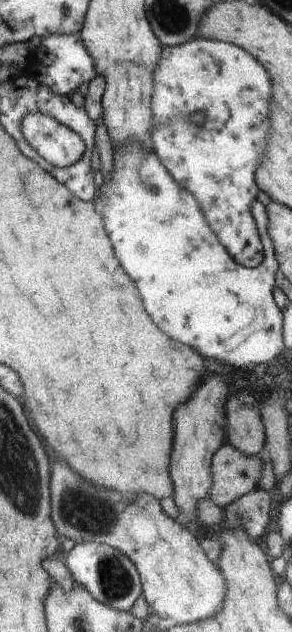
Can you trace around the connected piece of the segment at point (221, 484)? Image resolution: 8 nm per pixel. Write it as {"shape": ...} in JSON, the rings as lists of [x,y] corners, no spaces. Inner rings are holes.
{"shape":[[[224,442],[211,460],[212,486],[208,498],[224,510],[237,498],[258,488],[262,468],[260,457],[243,455]]]}

